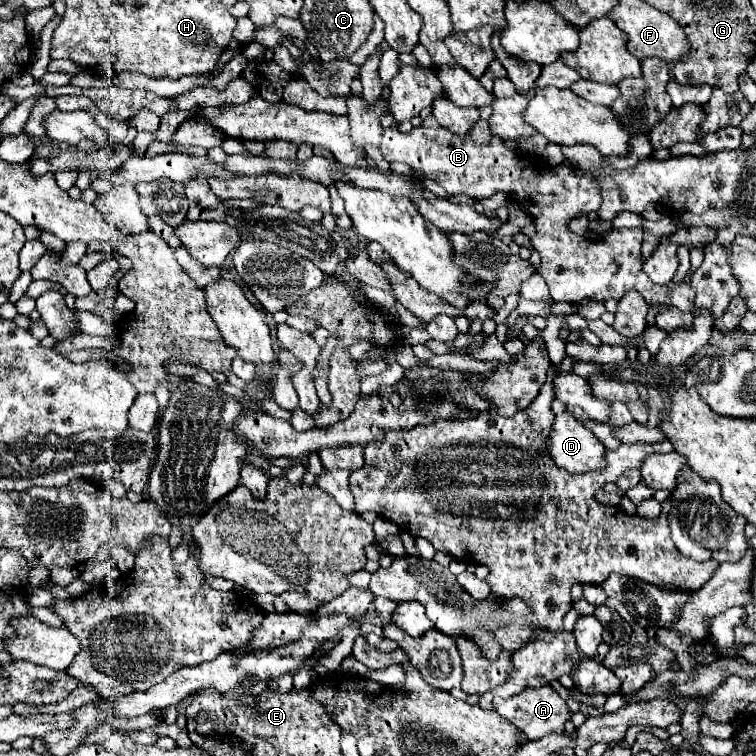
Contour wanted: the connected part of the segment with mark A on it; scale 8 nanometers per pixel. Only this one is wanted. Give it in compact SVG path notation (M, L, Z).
M545 684L541 688L525 688L523 692L503 700L503 698L495 698L495 710L505 716L509 722L513 722L519 730L523 730L529 740L533 738L541 738L547 736L551 732L555 734L563 734L565 732L565 720L571 718L571 712L565 704L565 700L557 694L557 690L551 684Z

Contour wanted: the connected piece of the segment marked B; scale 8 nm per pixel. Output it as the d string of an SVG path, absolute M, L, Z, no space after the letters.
M429 116L409 134L401 134L395 128L385 128L379 148L387 162L409 164L441 184L451 196L465 194L483 200L495 192L505 192L507 196L513 196L519 206L523 198L523 208L531 214L537 228L535 236L531 238L533 248L541 256L541 266L537 272L545 278L555 302L581 304L587 300L621 300L627 290L635 288L653 308L669 306L693 310L695 290L687 280L657 286L643 272L641 228L611 230L607 236L597 240L577 236L569 230L569 220L596 212L602 203L597 182L591 176L581 176L581 170L575 166L567 162L549 166L541 158L523 162L523 156L517 156L517 152L509 150L501 138L489 132L489 124L485 120L479 120L465 136L457 136Z

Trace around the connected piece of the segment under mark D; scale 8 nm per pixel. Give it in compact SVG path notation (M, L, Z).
M569 412L555 416L547 450L557 468L571 474L601 470L605 466L605 446Z

